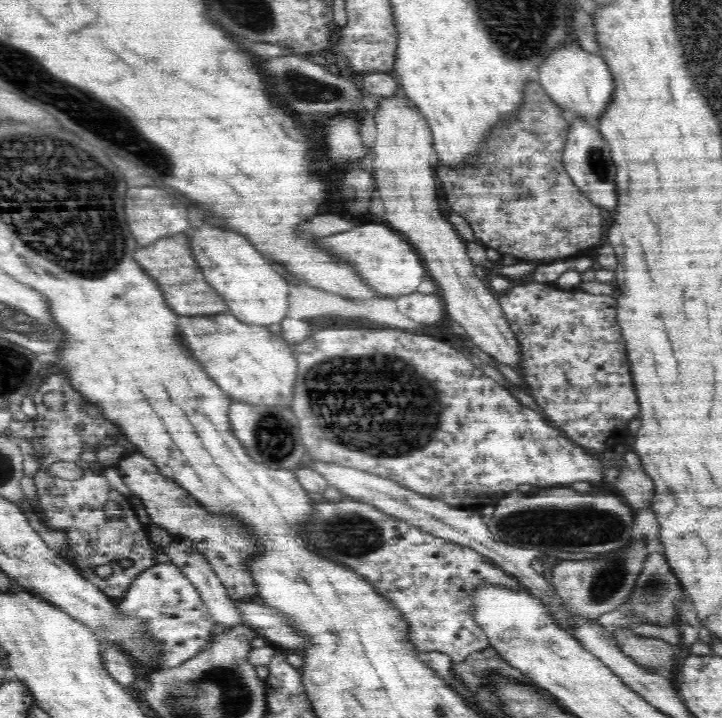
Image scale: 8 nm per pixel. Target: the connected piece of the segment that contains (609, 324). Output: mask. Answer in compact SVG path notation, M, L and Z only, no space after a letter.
M521 283L511 285L498 298L508 326L520 345L524 359L520 371L530 394L542 408L549 422L573 443L586 450L604 452L618 445L628 422L638 416L638 401L633 383L626 343L617 321L614 294L592 295L580 288L559 289L553 283Z

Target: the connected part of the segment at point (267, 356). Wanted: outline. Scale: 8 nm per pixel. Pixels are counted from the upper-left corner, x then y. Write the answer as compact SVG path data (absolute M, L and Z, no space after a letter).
M230 312L218 313L218 316L180 315L178 328L191 354L198 358L208 376L234 401L268 407L290 406L294 396L297 362L291 345L280 335L272 334L264 326L244 324Z

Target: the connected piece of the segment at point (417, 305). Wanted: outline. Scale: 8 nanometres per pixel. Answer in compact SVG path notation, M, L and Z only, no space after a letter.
M419 291L394 298L400 314L423 325L438 324L446 315L444 301L434 292L423 294Z

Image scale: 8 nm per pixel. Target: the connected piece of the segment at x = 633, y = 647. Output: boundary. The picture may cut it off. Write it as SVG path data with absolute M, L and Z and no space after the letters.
M620 630L616 634L618 649L644 668L670 668L674 662L674 647L662 639L634 636L630 630Z

